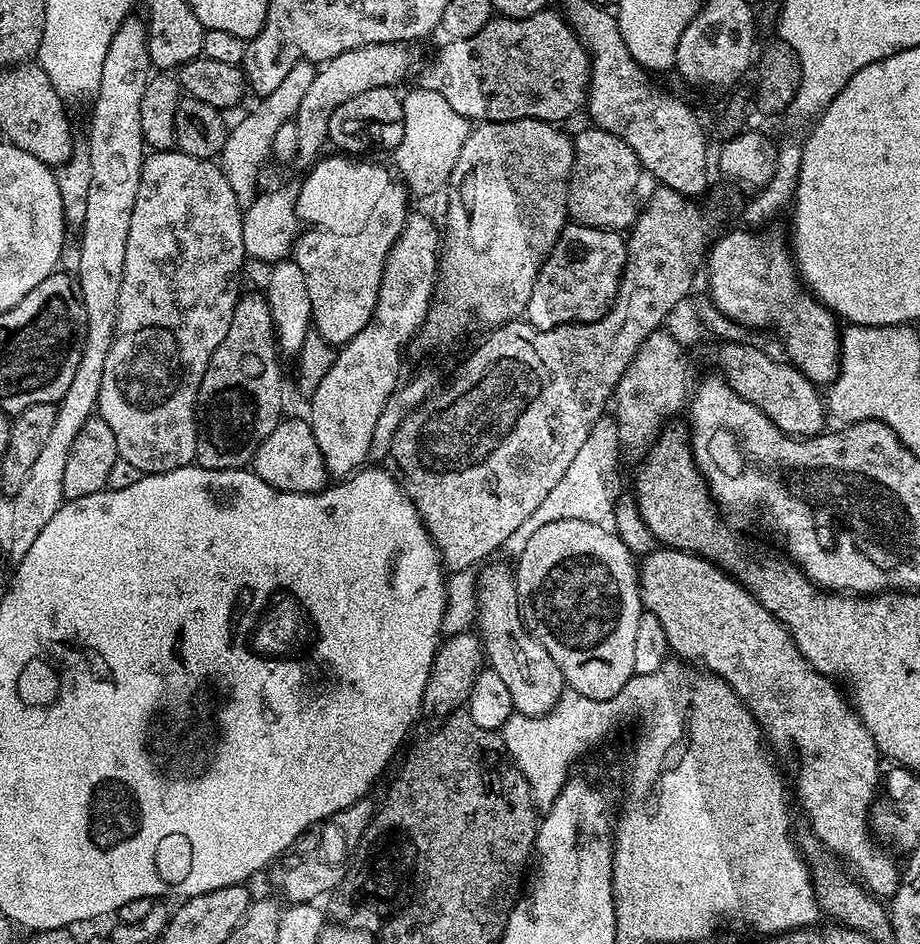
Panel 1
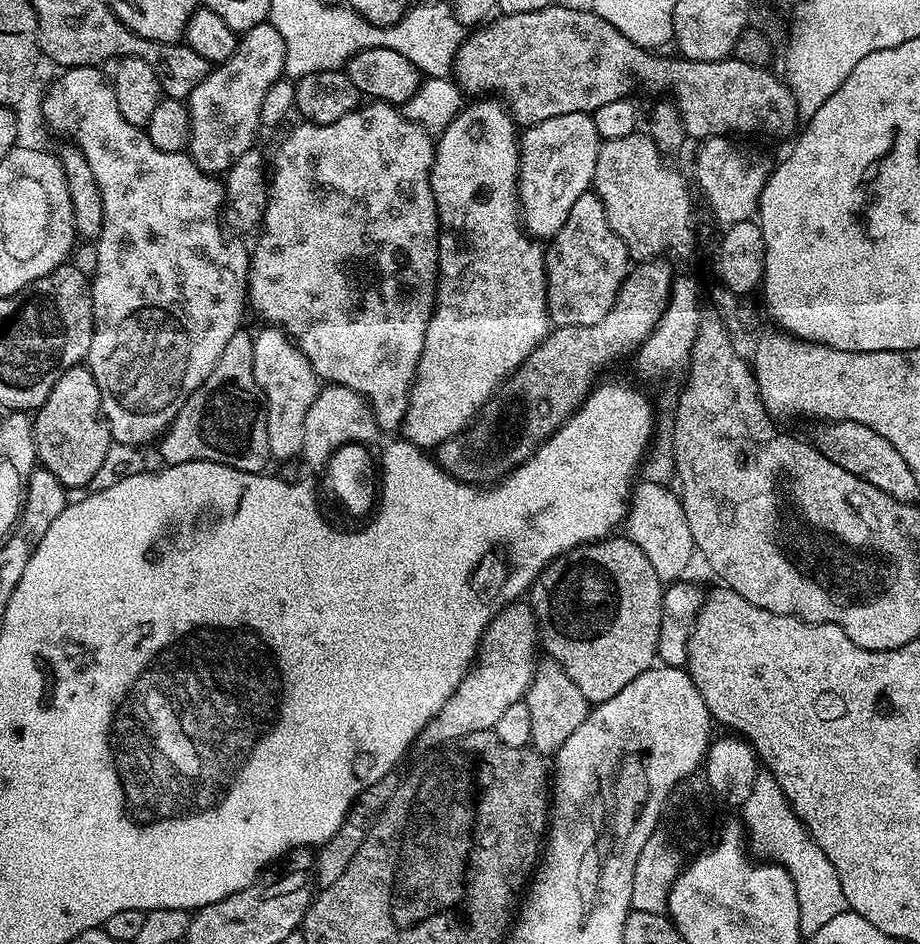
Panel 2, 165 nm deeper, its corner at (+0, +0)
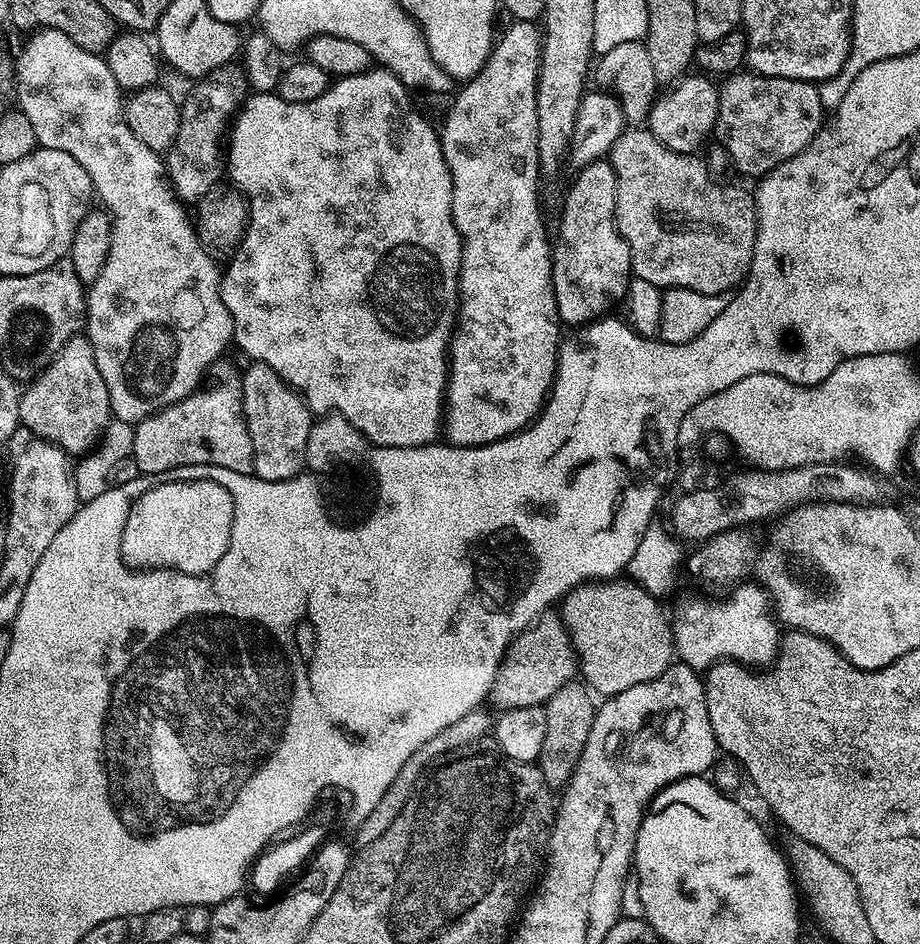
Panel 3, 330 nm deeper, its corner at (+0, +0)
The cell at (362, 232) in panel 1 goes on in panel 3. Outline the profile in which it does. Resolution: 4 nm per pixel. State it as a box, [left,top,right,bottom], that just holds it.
[220,66,464,448]

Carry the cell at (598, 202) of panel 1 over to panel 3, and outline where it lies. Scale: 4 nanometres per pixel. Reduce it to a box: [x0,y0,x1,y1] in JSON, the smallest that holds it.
[610,126,756,295]

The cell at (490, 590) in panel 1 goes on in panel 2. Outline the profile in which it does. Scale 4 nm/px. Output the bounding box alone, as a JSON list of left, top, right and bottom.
[522,659,590,758]

